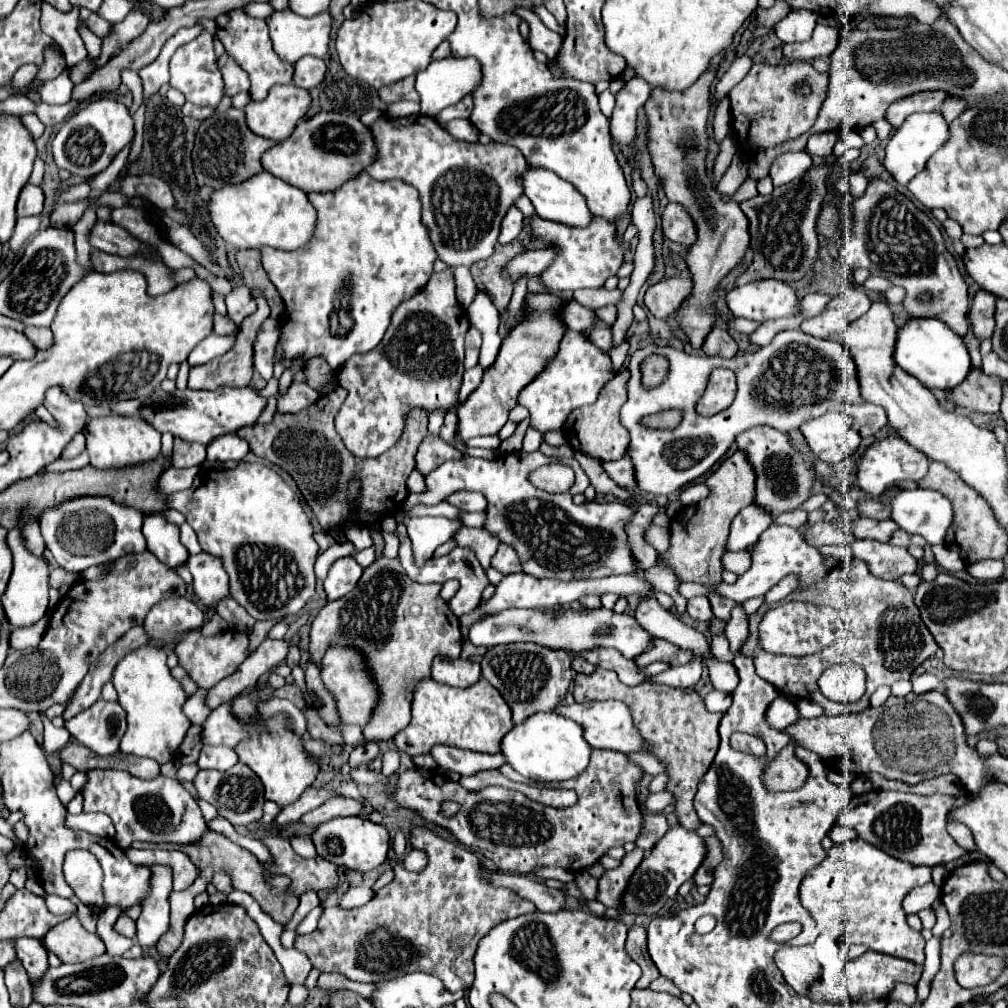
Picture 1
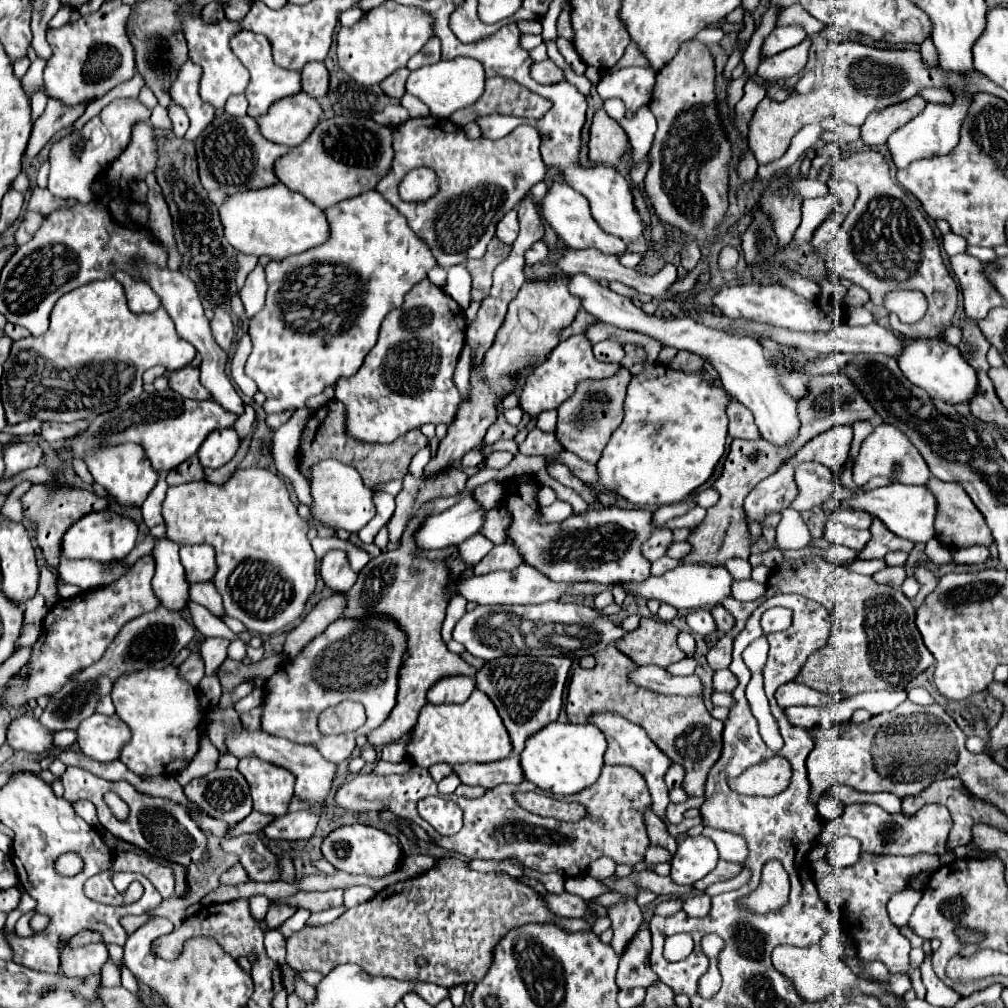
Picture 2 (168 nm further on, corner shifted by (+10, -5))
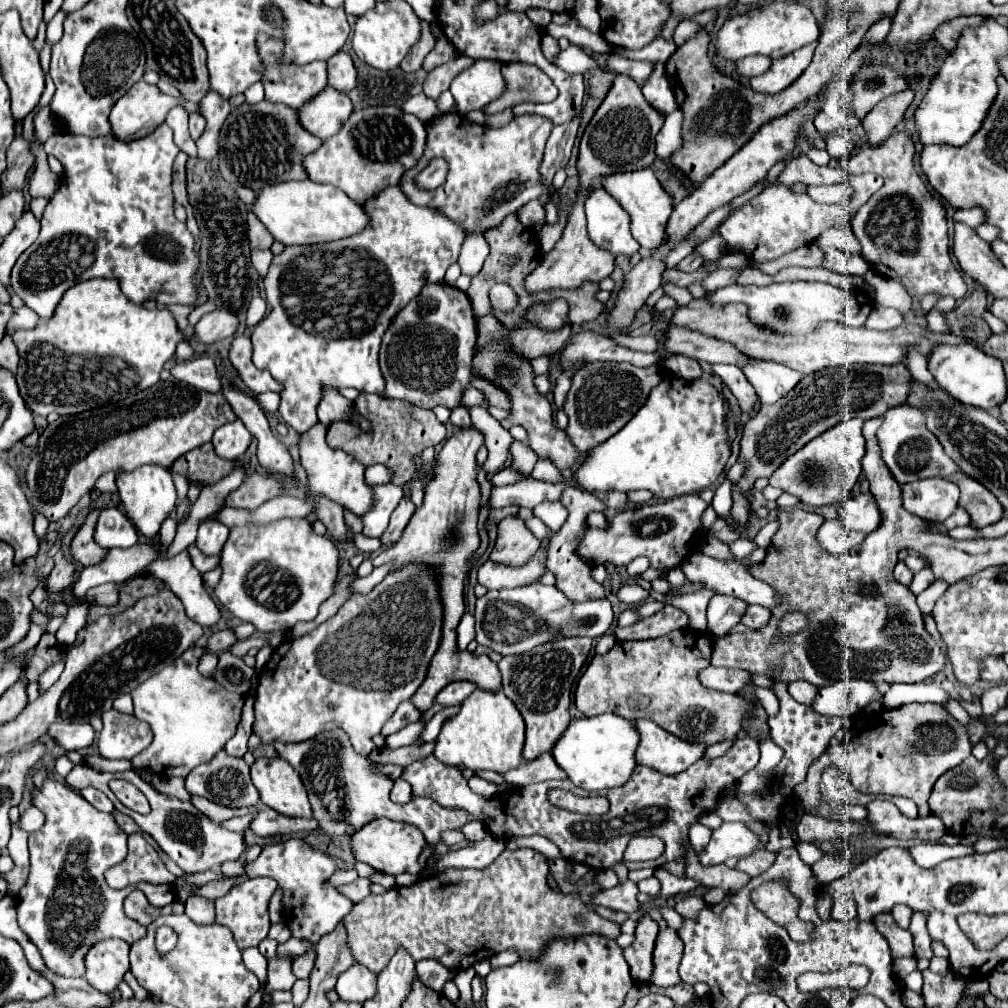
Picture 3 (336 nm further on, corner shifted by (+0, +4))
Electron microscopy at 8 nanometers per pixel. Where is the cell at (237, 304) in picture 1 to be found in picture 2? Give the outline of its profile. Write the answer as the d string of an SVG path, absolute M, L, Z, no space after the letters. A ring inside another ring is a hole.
M215 309L215 317L211 321L211 333L213 333L213 339L217 341L217 345L221 349L227 351L231 347L231 341L233 341L233 335L235 335L235 327L233 327L233 321L231 321L227 311Z

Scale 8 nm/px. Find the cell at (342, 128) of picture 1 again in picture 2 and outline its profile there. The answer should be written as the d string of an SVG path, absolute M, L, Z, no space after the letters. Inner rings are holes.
M333 117L333 119L323 119L303 145L297 145L287 155L283 155L275 163L275 173L277 173L279 181L283 181L291 191L299 191L309 201L313 201L317 207L329 209L339 201L345 201L345 199L351 199L365 191L375 189L379 179L387 175L387 171L391 167L391 157L393 157L391 127L375 123L369 117L359 117L359 119Z

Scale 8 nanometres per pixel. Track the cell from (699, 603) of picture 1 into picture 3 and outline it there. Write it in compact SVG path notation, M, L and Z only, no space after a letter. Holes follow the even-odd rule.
M713 596L707 606L707 634L711 640L719 640L725 636L743 616L747 604L743 600L737 600L733 596Z

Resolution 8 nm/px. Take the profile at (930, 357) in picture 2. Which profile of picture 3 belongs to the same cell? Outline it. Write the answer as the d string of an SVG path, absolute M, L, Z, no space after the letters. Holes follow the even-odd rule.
M937 344L929 352L929 372L933 374L935 382L953 394L959 402L977 406L977 408L993 408L999 406L1001 400L1005 400L1005 372L997 358L987 356L985 352L977 350L971 344Z

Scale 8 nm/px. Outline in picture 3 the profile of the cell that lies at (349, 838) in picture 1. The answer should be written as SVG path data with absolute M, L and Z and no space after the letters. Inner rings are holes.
M387 818L373 820L373 822L365 824L361 830L357 830L351 836L349 844L351 844L351 852L353 852L355 860L365 862L375 870L393 874L393 876L397 876L401 872L419 874L421 868L425 866L425 860L433 852L417 828L413 828L411 824L405 824L405 822L393 822Z

